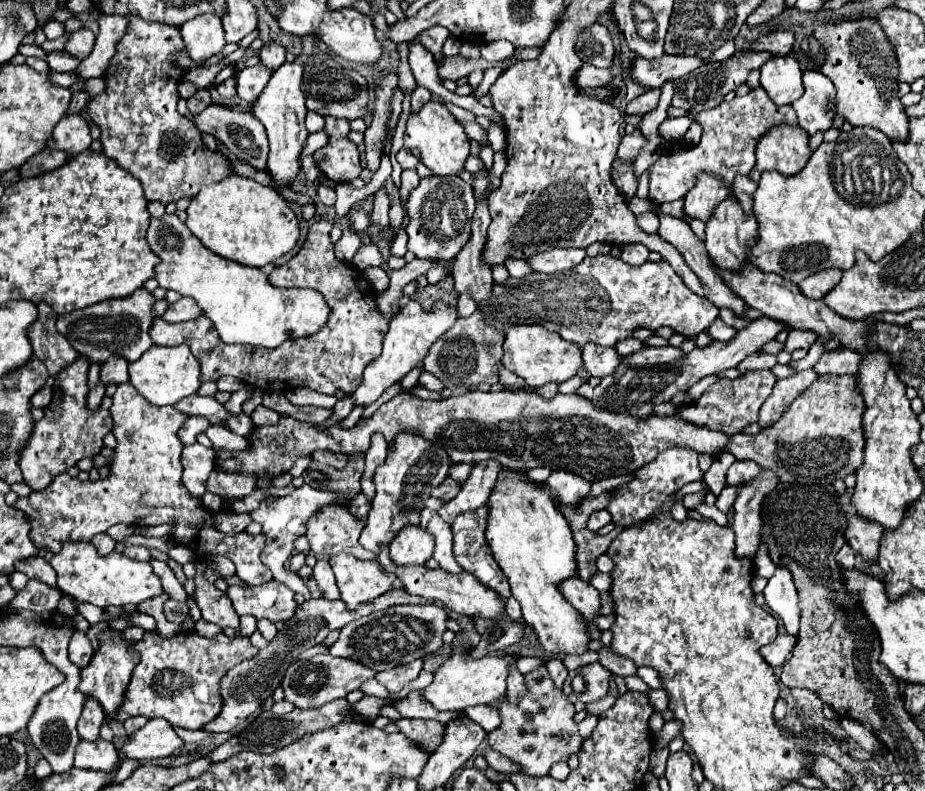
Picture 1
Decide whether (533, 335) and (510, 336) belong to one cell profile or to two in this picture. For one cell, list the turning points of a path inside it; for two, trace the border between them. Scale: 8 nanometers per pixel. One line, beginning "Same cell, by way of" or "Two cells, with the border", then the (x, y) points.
Same cell, by way of (528, 329)

